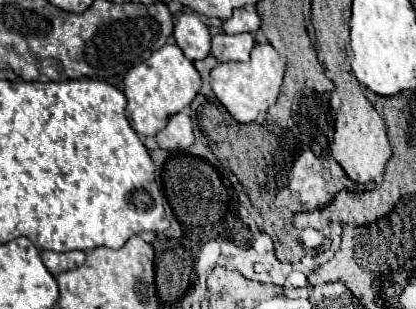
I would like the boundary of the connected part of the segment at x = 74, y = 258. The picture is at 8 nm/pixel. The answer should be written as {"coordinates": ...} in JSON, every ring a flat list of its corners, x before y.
{"coordinates":[[41,251,43,265,47,271,57,277,63,271,81,267,85,263,85,253,83,251,67,251,67,253,55,253,55,251]]}

